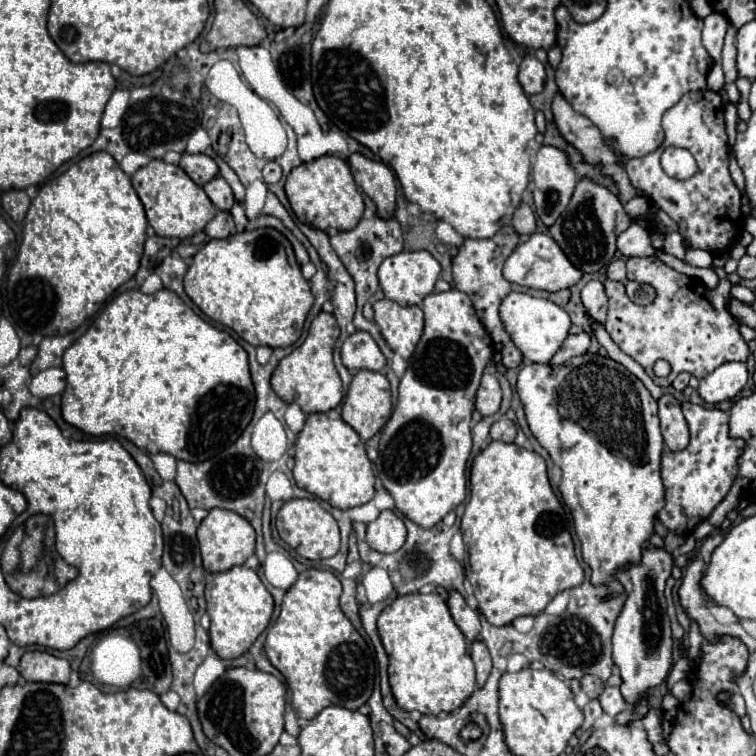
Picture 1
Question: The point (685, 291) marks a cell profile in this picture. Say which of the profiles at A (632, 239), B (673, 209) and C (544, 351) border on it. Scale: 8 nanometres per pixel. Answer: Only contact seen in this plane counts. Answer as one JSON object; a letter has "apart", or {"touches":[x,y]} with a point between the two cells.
{"A":{"touches":[642,256]},"B":"apart","C":"apart"}

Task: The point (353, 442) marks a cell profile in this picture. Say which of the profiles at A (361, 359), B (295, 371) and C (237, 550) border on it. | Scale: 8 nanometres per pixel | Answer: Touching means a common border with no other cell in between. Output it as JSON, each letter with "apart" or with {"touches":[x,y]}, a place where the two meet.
{"A":"apart","B":{"touches":[316,412]},"C":"apart"}

